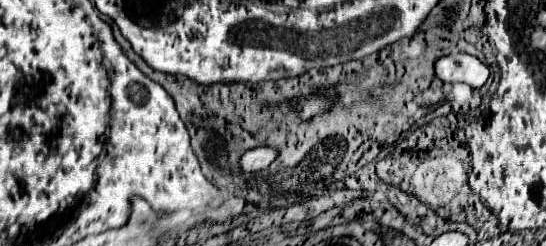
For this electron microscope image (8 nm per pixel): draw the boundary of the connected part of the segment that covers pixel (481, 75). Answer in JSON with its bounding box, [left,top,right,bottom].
[436,52,488,88]

